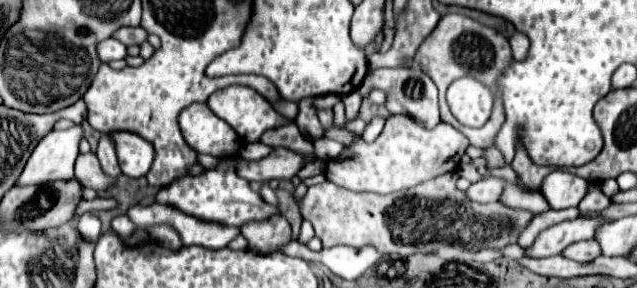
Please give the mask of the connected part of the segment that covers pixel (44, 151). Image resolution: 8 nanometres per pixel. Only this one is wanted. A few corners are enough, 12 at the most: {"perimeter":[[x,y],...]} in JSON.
{"perimeter":[[83,127],[49,131],[17,185],[71,179]]}

